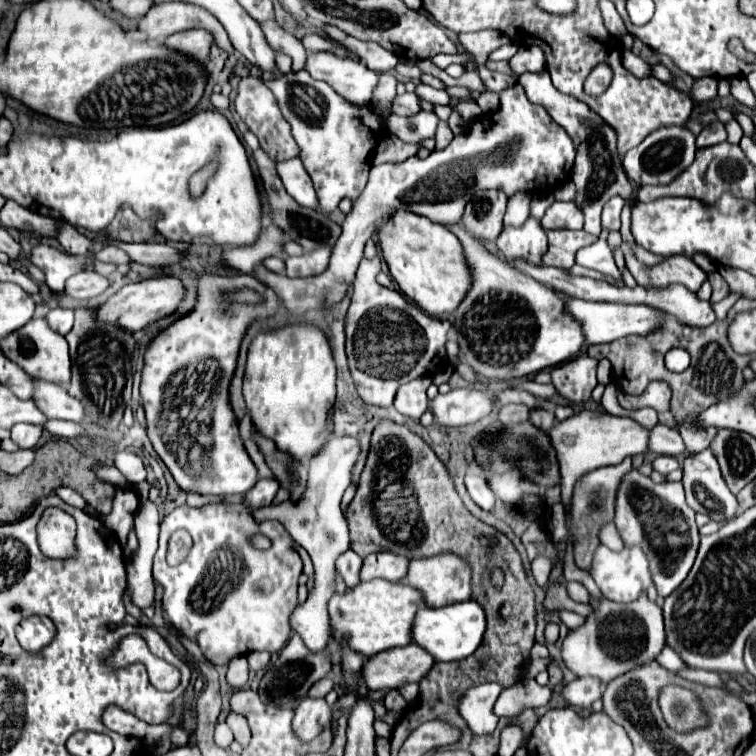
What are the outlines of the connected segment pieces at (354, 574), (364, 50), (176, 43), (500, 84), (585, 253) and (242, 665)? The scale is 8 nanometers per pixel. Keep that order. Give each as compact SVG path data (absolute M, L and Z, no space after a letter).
M347 550L345 554L341 554L337 558L337 572L339 576L345 580L347 588L355 588L355 584L359 584L359 572L361 572L361 566L363 566L363 560L353 552L353 550Z
M323 26L323 30L327 32L327 36L339 44L343 44L347 50L355 52L365 66L369 66L375 72L385 72L385 70L395 70L395 66L399 64L399 56L395 56L393 52L387 52L383 46L375 44L375 42L361 42L353 36L347 36L343 30L331 28L331 26Z
M185 30L185 32L177 32L173 36L169 36L165 40L165 44L169 48L175 48L183 54L189 54L193 58L197 58L203 66L209 62L209 48L213 44L211 32L207 30Z
M479 66L479 74L481 74L481 80L485 82L487 90L493 90L493 92L499 92L507 86L517 84L515 76L505 76L505 74L499 74L499 72L491 72L485 66Z
M599 238L595 244L585 246L577 252L577 264L585 266L585 268L593 268L599 270L603 274L609 274L613 278L621 278L615 260L613 260L613 252L609 250L607 242L603 238Z
M237 656L235 660L229 662L229 670L227 670L227 682L231 688L243 688L247 686L249 680L249 664L245 656Z

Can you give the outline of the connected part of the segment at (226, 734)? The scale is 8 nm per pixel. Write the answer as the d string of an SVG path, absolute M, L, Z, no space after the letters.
M225 722L217 724L217 728L215 728L215 742L221 748L229 748L229 744L233 742L233 732L231 732L231 728Z

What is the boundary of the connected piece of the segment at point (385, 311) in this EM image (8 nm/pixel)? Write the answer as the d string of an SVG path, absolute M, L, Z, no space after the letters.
M363 258L353 282L353 300L345 318L347 326L347 358L359 396L373 406L391 406L397 388L417 376L433 376L443 370L449 360L445 352L451 324L427 316L413 306L401 292L389 290L375 282L381 272L381 258Z

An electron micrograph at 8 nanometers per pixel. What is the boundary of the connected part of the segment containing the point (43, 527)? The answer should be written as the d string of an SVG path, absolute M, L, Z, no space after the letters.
M47 508L37 524L39 548L45 556L63 558L75 552L76 522L59 508Z

